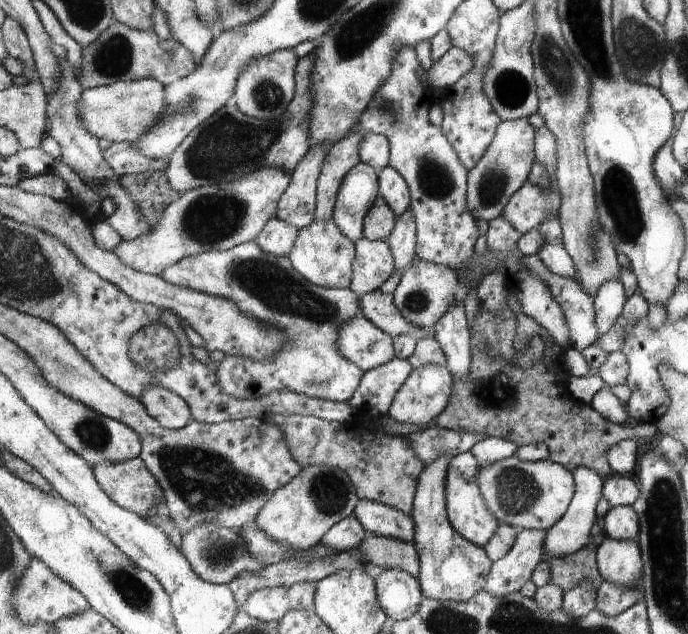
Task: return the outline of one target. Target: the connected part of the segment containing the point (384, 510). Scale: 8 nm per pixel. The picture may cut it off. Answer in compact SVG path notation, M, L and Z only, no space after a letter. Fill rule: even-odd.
M360 500L355 514L367 532L409 544L416 541L417 530L412 516L397 508L371 500Z

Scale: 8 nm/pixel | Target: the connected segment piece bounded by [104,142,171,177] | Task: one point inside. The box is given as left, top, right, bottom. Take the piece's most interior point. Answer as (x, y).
(125, 158)

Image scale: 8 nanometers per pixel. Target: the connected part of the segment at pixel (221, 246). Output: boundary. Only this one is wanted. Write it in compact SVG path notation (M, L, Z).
M265 167L233 182L207 185L184 192L177 202L165 210L161 222L152 226L149 234L143 234L133 242L122 241L114 253L133 270L159 276L169 266L193 254L215 249L226 251L256 241L268 222L277 218L279 201L291 186L293 173L283 168Z

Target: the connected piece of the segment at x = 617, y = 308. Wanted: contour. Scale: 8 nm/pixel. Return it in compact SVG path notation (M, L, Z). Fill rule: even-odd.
M617 280L615 282L606 282L601 286L599 296L594 298L597 330L599 330L597 340L609 332L609 328L622 311L625 301L625 292L623 292L621 283L617 282Z

